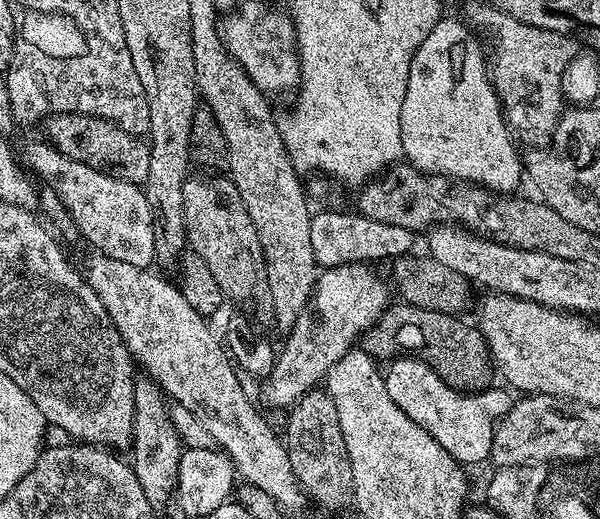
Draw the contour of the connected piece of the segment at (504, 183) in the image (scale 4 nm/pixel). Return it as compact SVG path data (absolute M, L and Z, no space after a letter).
M441 17L440 22L434 24L434 28L430 28L430 36L426 36L426 40L422 40L422 44L418 44L418 52L414 52L414 56L410 60L410 80L406 80L406 100L402 100L402 120L400 121L404 158L416 169L423 170L425 174L441 174L444 178L459 180L464 184L479 184L489 192L495 192L500 196L508 196L515 191L512 189L519 184L520 178L522 182L520 153L516 150L512 137L508 135L508 126L504 123L504 112L500 108L500 98L492 87L490 62L486 57L485 47L483 50L480 47L479 40L476 39L479 37L459 17L456 18Z

